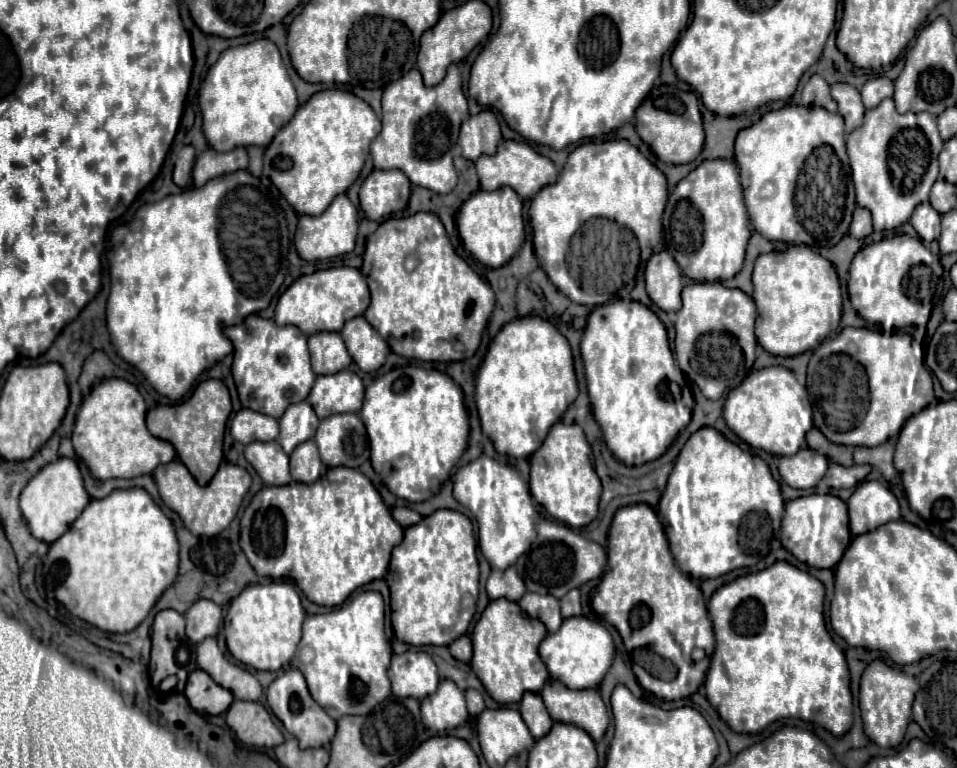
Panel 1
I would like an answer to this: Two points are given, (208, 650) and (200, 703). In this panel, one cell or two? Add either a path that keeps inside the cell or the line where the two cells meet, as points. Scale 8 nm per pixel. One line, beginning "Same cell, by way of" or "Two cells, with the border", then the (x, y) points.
Two cells, with the border (195, 667), (208, 673), (209, 677), (212, 677), (212, 680), (217, 685), (223, 686), (226, 690), (231, 690), (235, 699)

